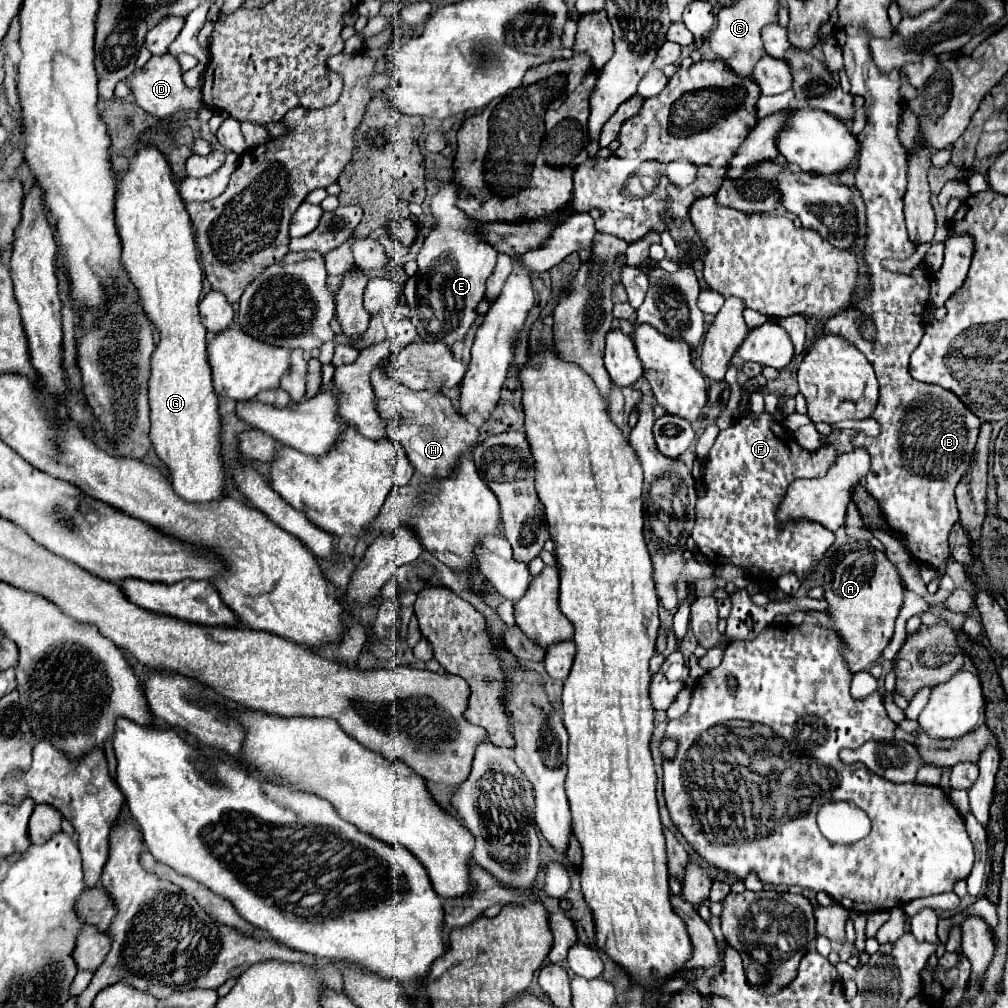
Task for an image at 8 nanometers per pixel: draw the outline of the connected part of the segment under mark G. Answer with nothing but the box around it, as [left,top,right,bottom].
[116,145,224,503]

